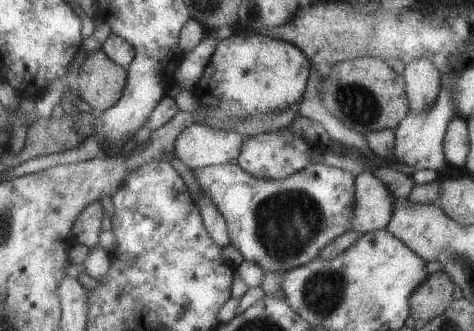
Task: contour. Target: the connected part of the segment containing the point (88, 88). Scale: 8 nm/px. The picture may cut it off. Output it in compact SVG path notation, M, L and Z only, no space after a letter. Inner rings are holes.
M105 49L89 54L79 78L82 98L98 113L117 106L128 84L128 68L115 62Z

